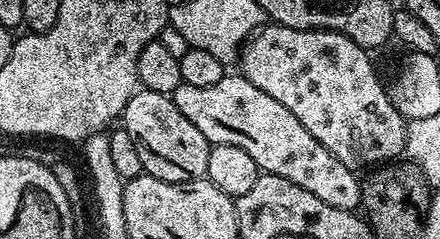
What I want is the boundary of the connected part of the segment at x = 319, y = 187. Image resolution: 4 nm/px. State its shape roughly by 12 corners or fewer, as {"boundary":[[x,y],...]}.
{"boundary":[[241,74],[182,83],[176,110],[211,146],[338,210],[362,203],[355,169]]}

